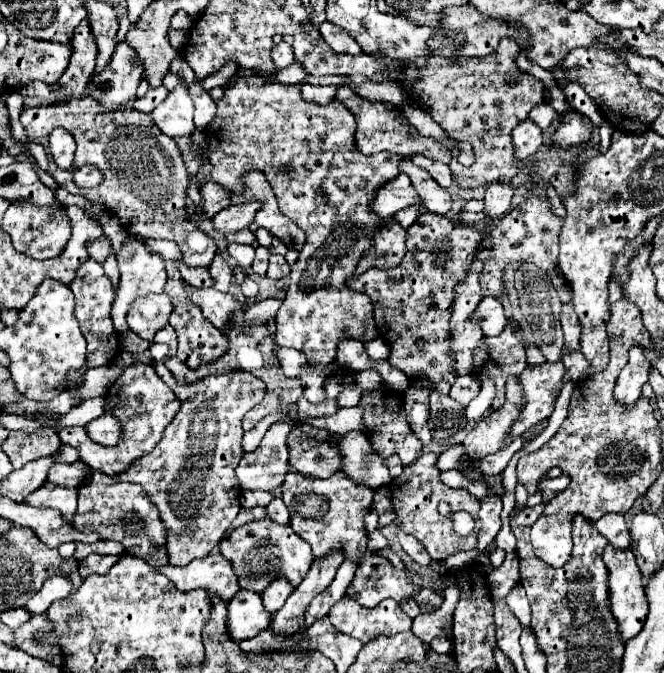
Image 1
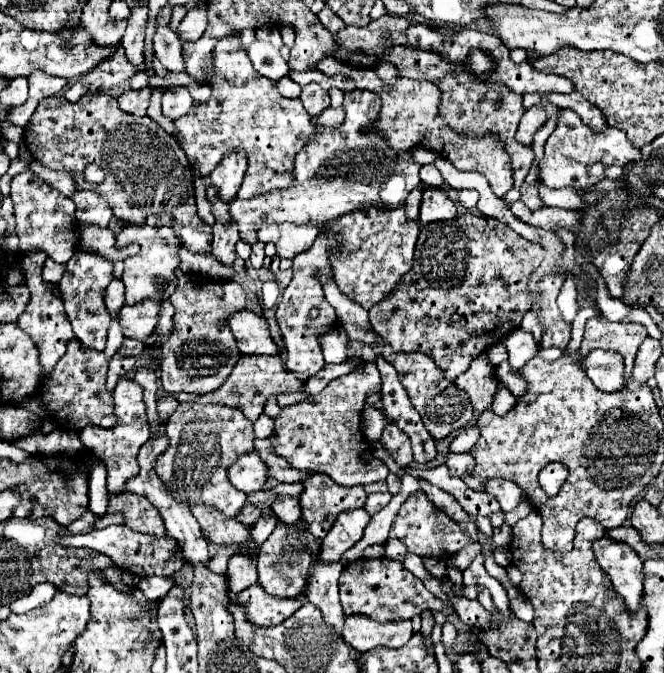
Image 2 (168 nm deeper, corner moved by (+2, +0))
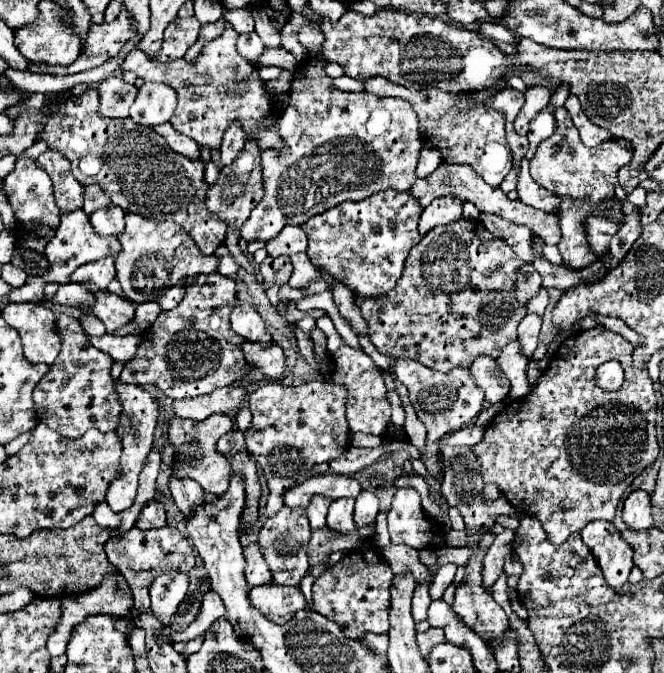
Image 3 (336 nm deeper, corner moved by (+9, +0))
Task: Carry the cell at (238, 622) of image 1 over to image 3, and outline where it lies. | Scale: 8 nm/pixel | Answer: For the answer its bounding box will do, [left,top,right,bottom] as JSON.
[248,586,308,624]

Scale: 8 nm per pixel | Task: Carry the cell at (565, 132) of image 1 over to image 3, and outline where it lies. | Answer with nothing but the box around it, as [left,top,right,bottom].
[530,108,634,270]

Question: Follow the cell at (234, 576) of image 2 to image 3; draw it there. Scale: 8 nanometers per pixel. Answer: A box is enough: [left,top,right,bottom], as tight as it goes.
[244,540,270,586]

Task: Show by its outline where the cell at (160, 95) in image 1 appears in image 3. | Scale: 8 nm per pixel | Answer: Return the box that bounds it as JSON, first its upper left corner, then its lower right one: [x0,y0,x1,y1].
[100,76,138,118]

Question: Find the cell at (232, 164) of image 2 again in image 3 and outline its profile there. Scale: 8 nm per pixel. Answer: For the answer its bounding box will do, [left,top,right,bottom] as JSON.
[220,124,246,166]

